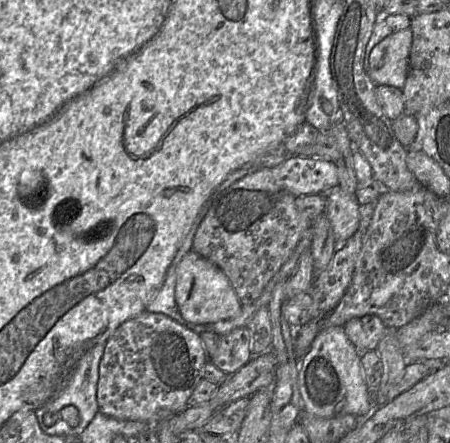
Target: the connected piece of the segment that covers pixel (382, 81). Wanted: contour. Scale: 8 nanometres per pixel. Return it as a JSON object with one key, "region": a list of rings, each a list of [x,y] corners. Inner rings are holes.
{"region":[[[406,28],[393,32],[371,51],[367,74],[377,85],[402,89],[409,70],[412,47],[412,30]]]}

